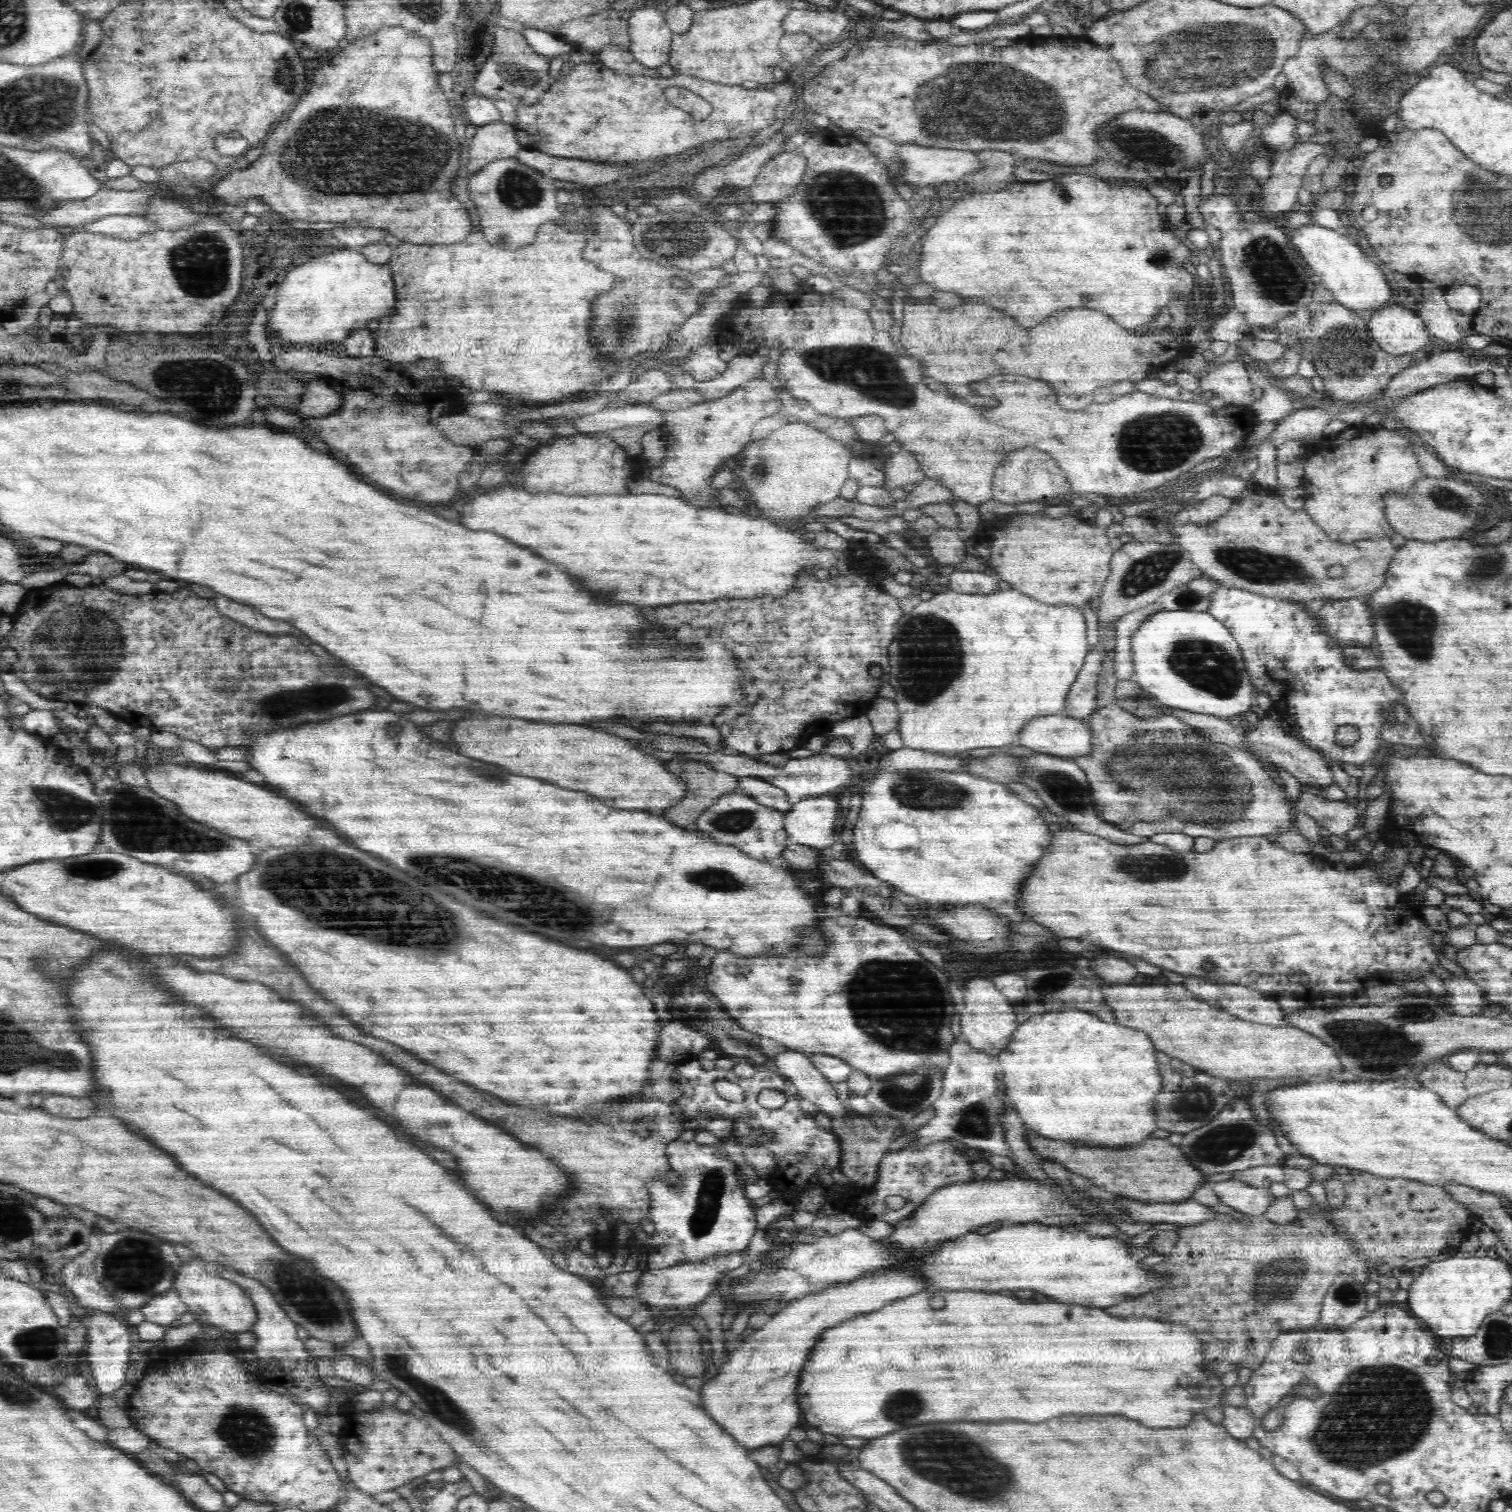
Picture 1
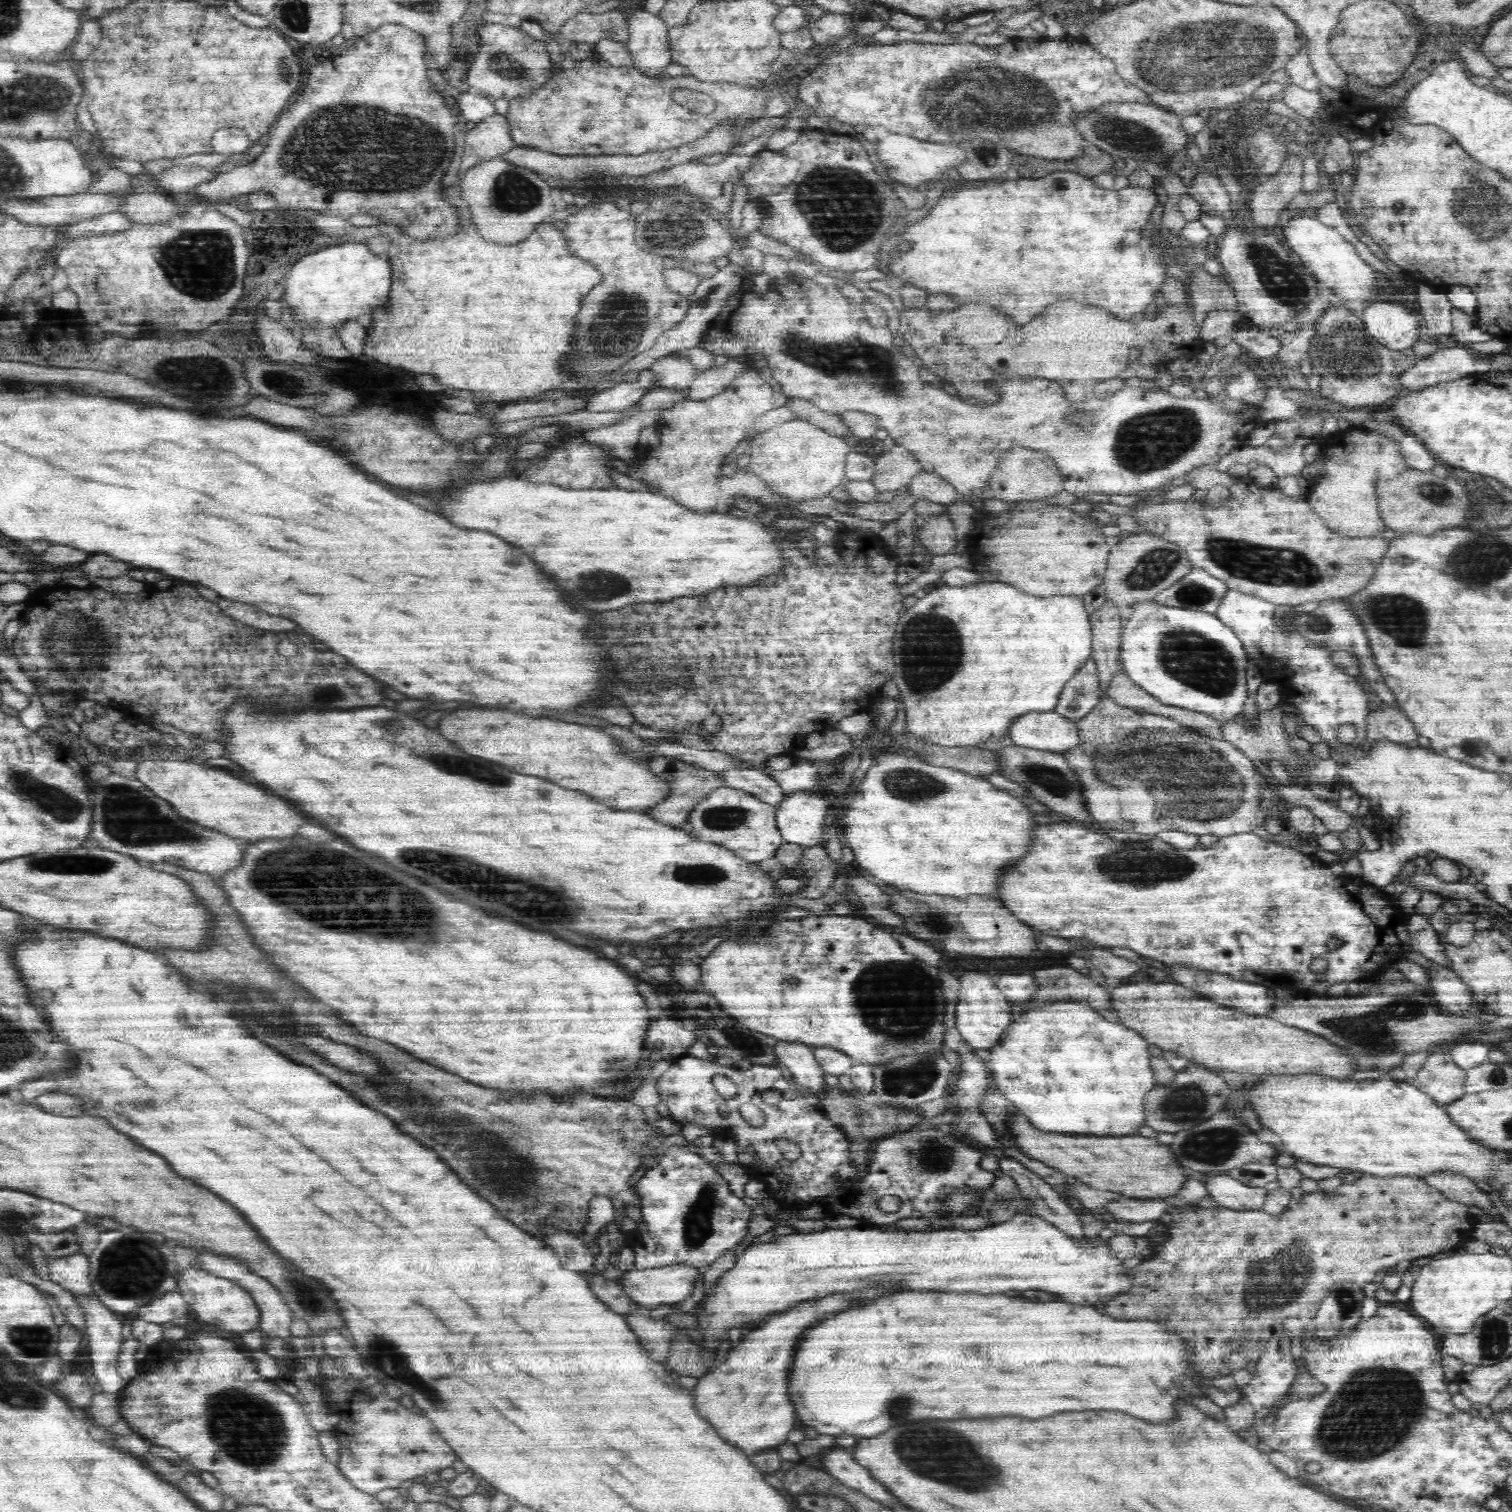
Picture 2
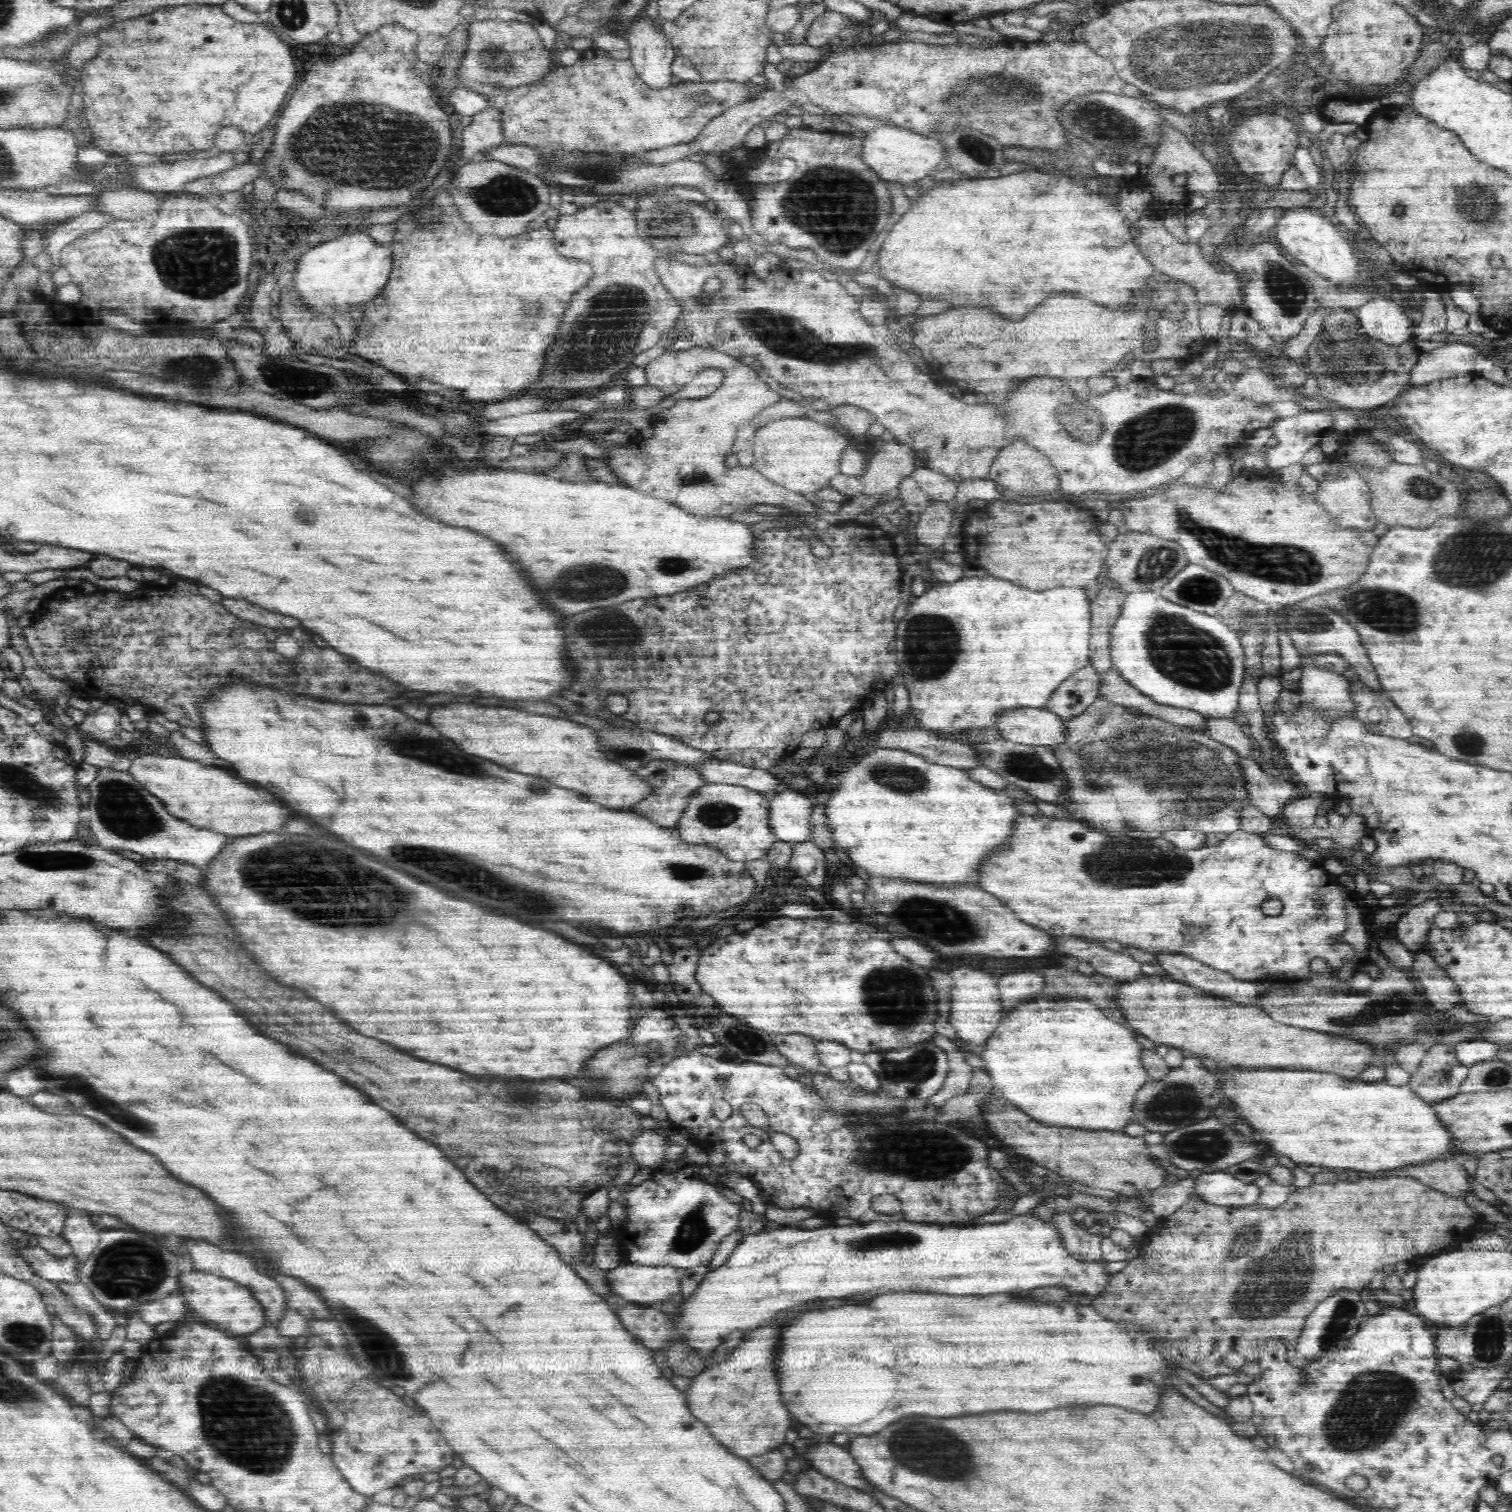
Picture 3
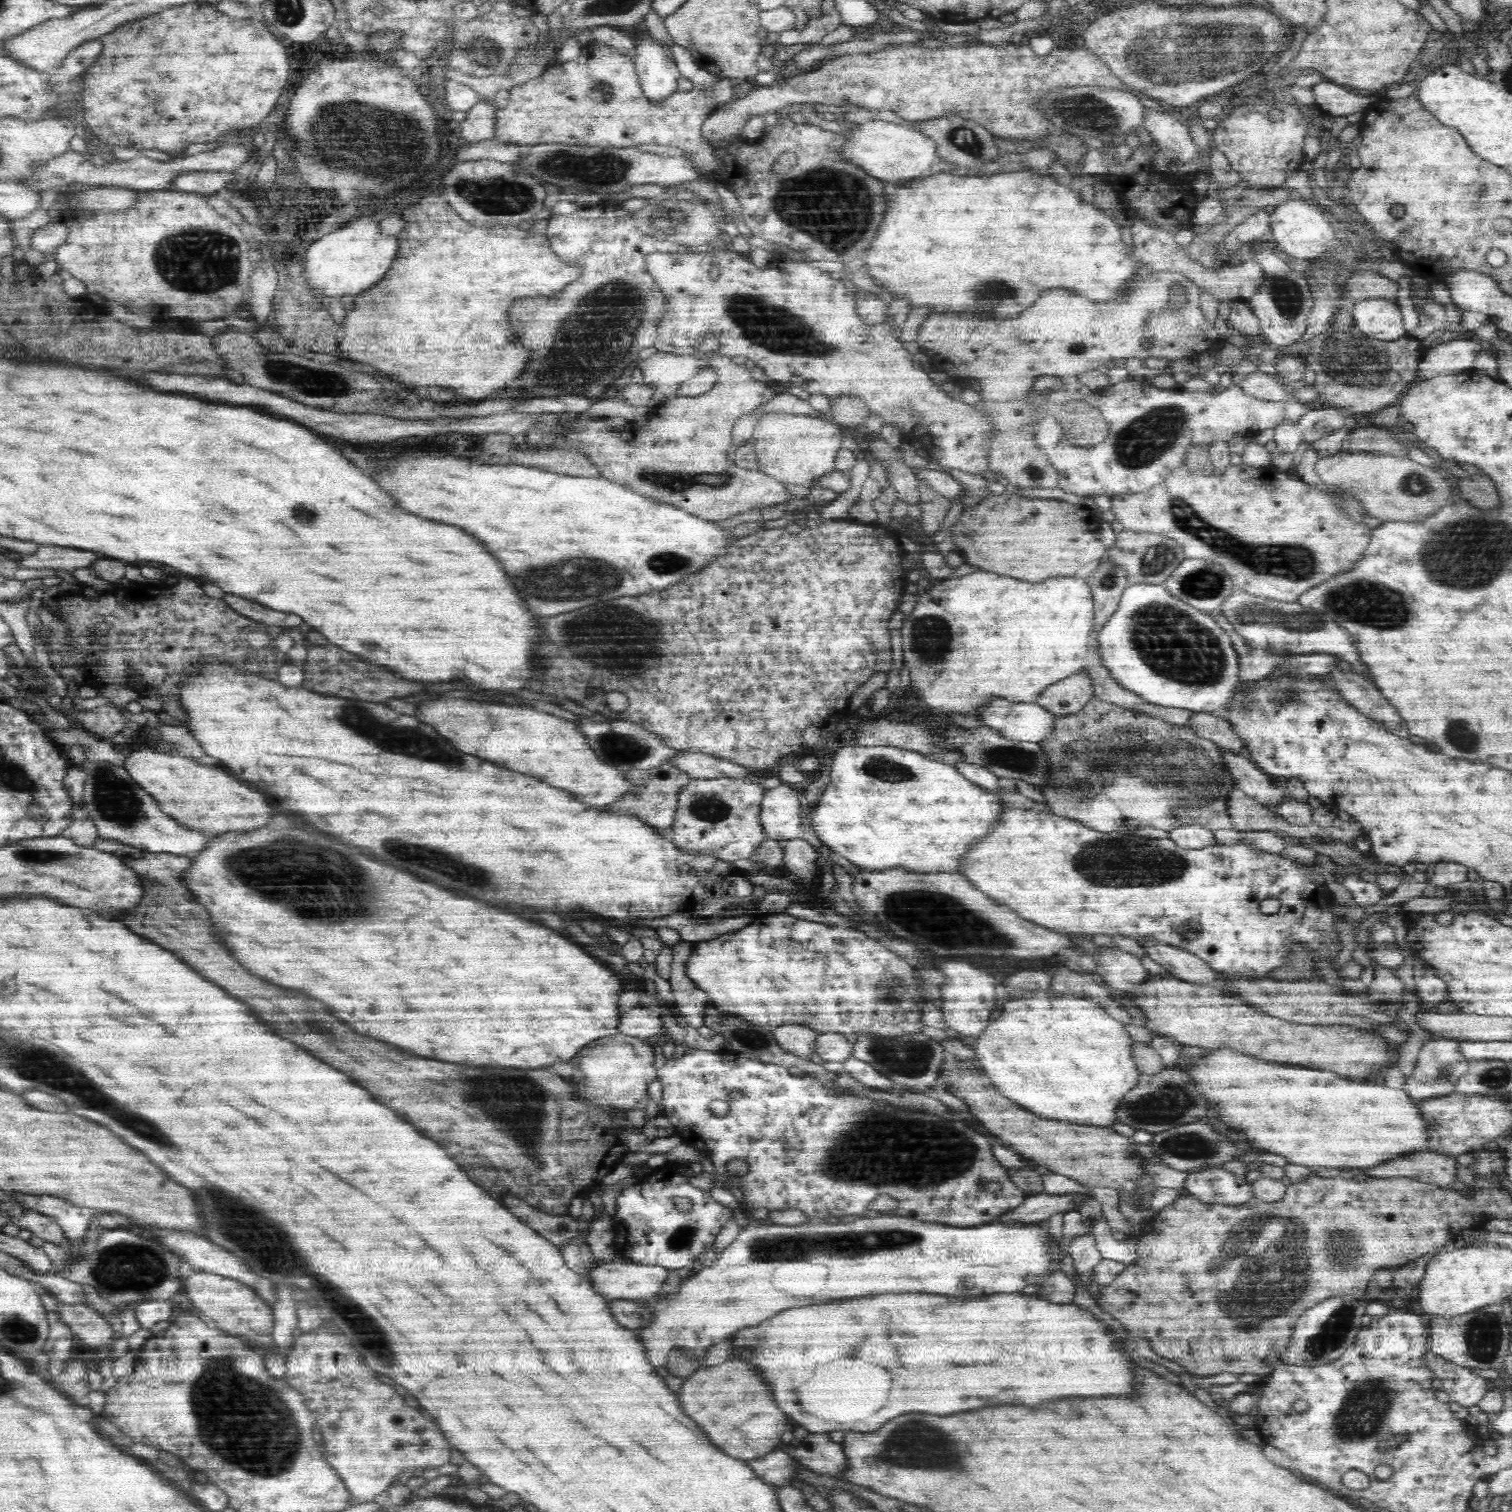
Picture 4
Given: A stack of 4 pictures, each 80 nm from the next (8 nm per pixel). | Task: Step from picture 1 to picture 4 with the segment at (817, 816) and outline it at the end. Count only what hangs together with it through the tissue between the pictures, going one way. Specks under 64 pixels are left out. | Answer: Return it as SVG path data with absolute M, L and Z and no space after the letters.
M782 782L780 786L762 790L758 809L758 821L765 837L778 842L800 836L800 804L791 785Z

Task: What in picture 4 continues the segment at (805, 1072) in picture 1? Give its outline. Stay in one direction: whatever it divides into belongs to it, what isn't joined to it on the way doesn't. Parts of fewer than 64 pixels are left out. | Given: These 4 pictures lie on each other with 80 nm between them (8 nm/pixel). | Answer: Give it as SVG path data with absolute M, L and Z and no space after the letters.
M782 1024L774 1026L772 1032L782 1048L802 1057L809 1057L812 1054L816 1038L819 1036L815 1029L812 1030L806 1024Z

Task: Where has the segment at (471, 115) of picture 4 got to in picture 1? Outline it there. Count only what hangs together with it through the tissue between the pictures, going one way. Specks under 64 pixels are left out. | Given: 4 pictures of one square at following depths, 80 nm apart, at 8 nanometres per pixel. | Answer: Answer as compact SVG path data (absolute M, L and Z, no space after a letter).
M501 118L477 125L476 134L464 149L468 161L466 170L468 173L476 172L493 159L514 156L521 148L513 127Z

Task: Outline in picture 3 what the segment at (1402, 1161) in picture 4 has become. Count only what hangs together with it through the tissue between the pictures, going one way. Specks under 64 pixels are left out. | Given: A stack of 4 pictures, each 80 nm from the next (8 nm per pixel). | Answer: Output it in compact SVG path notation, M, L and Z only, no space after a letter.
M1440 1156L1438 1160L1426 1164L1408 1164L1386 1170L1384 1175L1412 1178L1440 1192L1460 1197L1464 1192L1472 1191L1468 1188L1467 1171L1462 1161L1462 1158L1456 1156Z

